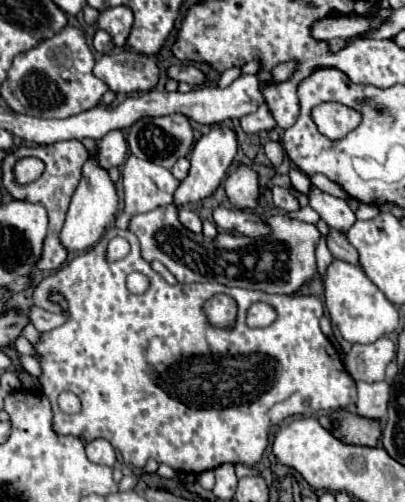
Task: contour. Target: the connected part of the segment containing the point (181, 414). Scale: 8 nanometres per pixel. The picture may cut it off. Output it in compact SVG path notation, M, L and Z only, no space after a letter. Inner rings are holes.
M109 228L107 234L87 252L75 256L67 266L59 268L57 274L51 274L47 278L43 278L35 292L33 292L33 304L49 310L49 312L63 312L67 316L67 322L51 332L41 332L39 336L39 342L33 344L35 348L35 356L37 356L37 362L41 366L41 376L39 376L39 384L43 386L43 394L49 398L51 406L53 406L53 430L57 434L69 434L69 436L77 436L85 442L91 442L95 438L105 438L113 444L115 450L121 452L125 464L133 464L137 468L143 468L147 464L149 458L157 460L159 464L167 464L171 466L175 472L181 472L181 474L201 474L205 470L215 470L217 466L229 462L229 464L245 464L245 466L253 466L255 462L259 462L259 458L263 456L263 450L267 448L267 438L269 438L269 428L279 424L283 418L289 418L291 414L297 416L313 416L317 414L319 410L337 410L337 408L345 408L349 404L355 404L357 400L357 388L355 388L355 380L349 376L349 372L345 370L337 350L333 348L333 344L329 342L329 338L321 332L319 328L319 318L323 316L323 300L315 294L295 294L295 296L273 296L273 294L265 294L265 292L257 292L257 290L243 290L243 288L227 288L223 284L167 284L163 280L161 274L157 274L149 262L145 262L141 258L141 252L139 252L139 240L135 234L131 234L129 230L119 230L119 228ZM115 236L123 236L129 240L131 244L131 252L121 258L121 260L115 260L115 262L109 262L105 258L105 252L107 252L107 244L111 238ZM135 270L145 270L145 274L149 276L151 280L151 286L149 290L143 294L143 296L135 296L131 294L127 288L125 288L125 278L129 272L135 272ZM51 290L59 290L65 298L67 298L67 310L63 312L63 308L59 306L53 306L49 300L47 300L47 294ZM217 292L223 292L227 296L231 296L235 302L237 302L237 328L215 328L209 324L207 316L205 316L205 310L203 310L203 304ZM253 302L269 302L279 318L269 326L269 328L249 328L245 324L245 312L247 308L253 304ZM173 364L187 364L187 370L181 370L181 372L175 372L173 378L169 376L169 368ZM63 390L71 390L73 394L79 396L81 400L81 412L79 414L63 414L57 406L57 396L63 392Z

